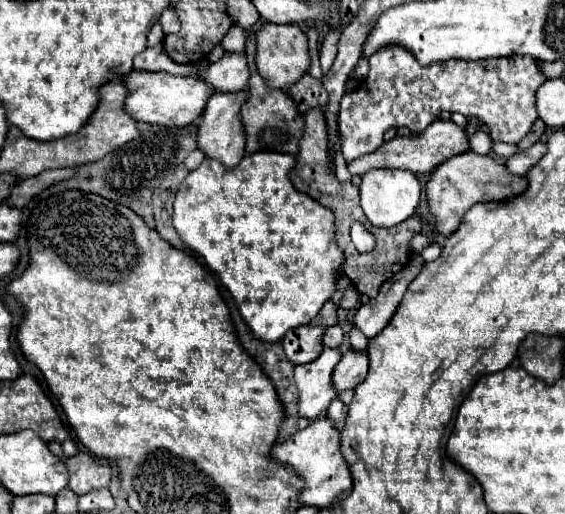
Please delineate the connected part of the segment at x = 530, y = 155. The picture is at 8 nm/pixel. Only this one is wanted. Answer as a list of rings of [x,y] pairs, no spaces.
[[[537,142],[537,144],[533,144],[529,150],[511,156],[505,164],[507,164],[507,168],[509,168],[513,174],[525,176],[525,174],[529,172],[529,168],[531,168],[533,164],[537,164],[537,162],[541,160],[541,156],[545,156],[545,152],[547,152],[547,146],[545,146],[543,142]]]

